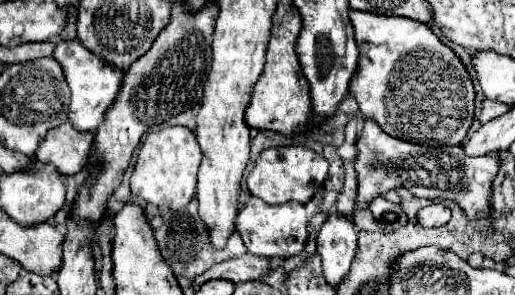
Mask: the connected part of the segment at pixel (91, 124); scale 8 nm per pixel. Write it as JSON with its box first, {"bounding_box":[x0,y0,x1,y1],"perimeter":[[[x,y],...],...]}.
{"bounding_box":[53,39,123,131],"perimeter":[[[77,39],[59,41],[53,57],[57,59],[57,63],[61,63],[61,67],[65,71],[65,81],[69,83],[69,89],[71,89],[69,121],[73,123],[73,127],[77,127],[77,131],[95,131],[103,121],[103,113],[115,101],[115,97],[121,89],[123,73],[117,71],[115,67],[109,67],[109,63],[101,61],[97,55],[93,55],[89,49],[85,49]]]}

